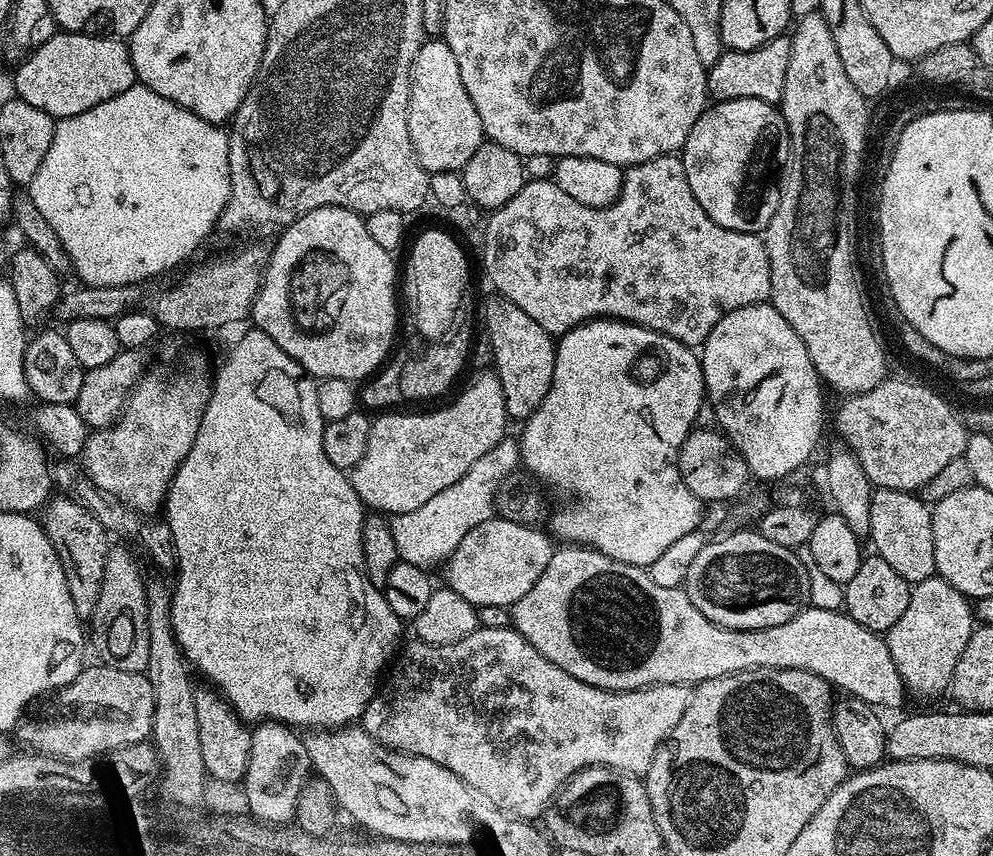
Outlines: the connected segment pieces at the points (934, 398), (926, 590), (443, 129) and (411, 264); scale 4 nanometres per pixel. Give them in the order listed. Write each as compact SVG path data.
M885 378L874 390L866 390L857 396L849 396L843 401L836 414L836 428L845 440L847 451L856 455L866 470L866 478L876 488L889 488L899 492L919 493L931 480L942 474L942 469L952 460L963 457L968 441L969 429L964 429L956 412L935 392L924 384L915 384L912 380L892 380Z
M937 574L913 584L906 611L886 633L890 658L898 666L905 689L916 696L940 696L943 692L945 695L952 683L954 666L958 666L958 658L962 658L962 650L966 650L973 631L973 605L950 582Z
M428 38L420 45L418 54L414 54L412 67L412 85L408 95L408 129L410 142L416 152L416 161L429 174L436 172L459 173L474 158L474 150L485 143L486 137L482 118L478 118L478 110L474 110L474 102L470 102L470 94L466 94L466 86L462 86L462 73L458 70L458 61L454 58L454 50L442 38Z
M440 228L422 233L410 248L411 244L407 249L408 261L402 264L403 281L405 278L412 288L408 292L408 308L412 311L412 320L417 330L425 336L425 341L439 342L452 331L453 324L461 315L460 303L468 288L469 253L460 240L456 241L450 233Z

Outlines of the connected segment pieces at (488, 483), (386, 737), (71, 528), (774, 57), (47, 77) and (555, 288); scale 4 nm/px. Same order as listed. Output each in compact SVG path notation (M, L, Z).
M511 438L502 439L494 450L486 450L486 454L482 454L482 458L478 458L478 462L474 462L474 466L470 466L470 470L466 470L466 474L462 474L454 486L446 486L446 490L434 494L434 498L418 506L418 510L392 516L390 523L400 559L425 570L432 570L435 564L443 565L474 526L494 516L500 485L521 464L519 443Z
M511 626L498 630L477 627L474 634L453 644L411 643L403 645L402 651L395 657L387 673L388 681L386 681L386 676L383 683L379 685L376 695L366 706L362 717L364 732L373 736L377 744L391 748L393 752L405 752L408 756L421 756L428 758L430 762L438 762L438 766L446 766L446 770L458 774L458 778L462 778L462 782L466 782L475 792L482 794L482 798L490 798L490 802L494 802L498 810L519 820L539 821L548 805L552 803L553 796L563 788L564 783L571 776L576 772L581 772L583 768L597 766L617 768L619 772L628 772L631 776L647 777L650 766L657 763L656 751L659 750L660 743L663 740L665 743L671 737L682 714L686 714L686 706L690 699L689 689L682 684L652 684L649 688L636 688L632 692L611 692L605 688L590 686L574 678L574 674L566 674L562 666L554 666L550 658L542 658L542 654L538 654L538 650L534 650L534 646L530 646L530 642L526 642L526 638L522 638L522 634Z
M53 495L43 505L44 533L46 538L50 538L50 546L54 546L62 562L62 570L70 586L70 599L74 601L74 610L82 618L91 618L94 614L94 606L98 606L98 590L102 590L102 574L106 570L110 536L90 509L85 508L71 495L58 495L62 496Z
M787 35L775 36L770 42L754 50L725 50L714 62L708 73L708 95L713 101L754 98L764 100L773 106L779 105L786 86L786 66L790 66L792 42Z
M57 31L42 46L27 53L14 74L14 92L17 97L38 110L46 110L53 118L82 114L137 83L132 53L123 39L108 36L88 36L87 31Z
M676 154L650 158L641 164L631 165L627 169L620 197L605 208L591 208L582 206L582 202L574 202L574 198L564 193L551 178L529 179L522 186L522 190L518 190L518 194L514 194L514 198L506 202L506 206L495 209L489 216L492 217L489 218L488 224L486 222L483 225L485 246L482 253L484 272L488 275L489 282L500 291L497 293L503 299L514 302L518 310L526 310L526 314L530 314L530 318L534 318L534 322L538 322L538 326L542 326L542 330L546 330L553 338L565 336L570 330L574 330L580 324L588 323L589 320L615 318L628 324L641 324L643 328L660 332L696 350L704 345L710 330L718 326L718 322L726 313L738 310L742 306L765 303L772 294L770 258L766 254L763 239L755 232L739 232L718 226L714 218L710 218L710 214L706 214L706 210L698 206L698 198L694 198L694 190L690 190L690 182L686 182L683 159Z

